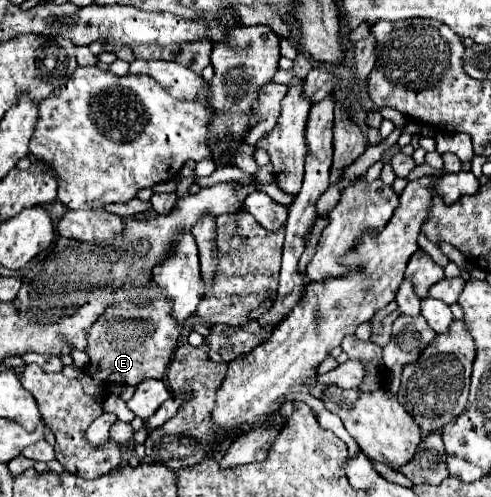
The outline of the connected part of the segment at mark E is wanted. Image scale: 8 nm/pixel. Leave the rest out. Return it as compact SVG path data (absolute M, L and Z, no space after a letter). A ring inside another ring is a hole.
M139 272L129 284L137 288L123 288L123 294L115 294L113 306L109 306L91 326L87 334L89 364L77 378L67 378L61 372L46 373L36 364L25 365L19 376L23 388L33 394L43 422L47 422L57 438L53 446L55 460L75 476L99 478L101 474L119 468L123 462L121 446L115 440L107 440L99 446L93 446L87 440L87 428L103 414L103 402L111 396L109 384L137 386L147 378L161 380L175 356L179 326L175 326L175 318L171 318L171 302L167 302L167 294L153 284L151 274ZM147 282L149 288L145 288Z

